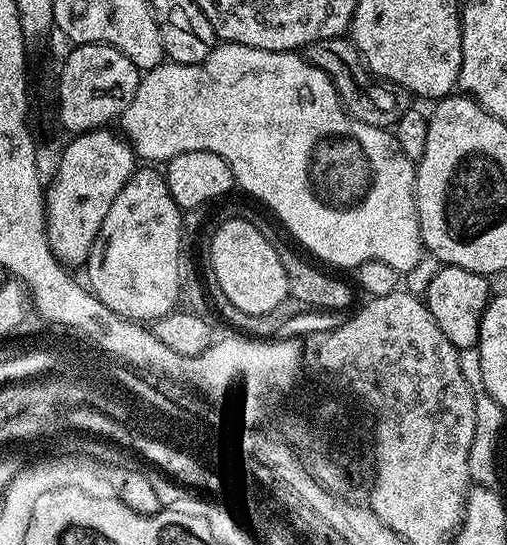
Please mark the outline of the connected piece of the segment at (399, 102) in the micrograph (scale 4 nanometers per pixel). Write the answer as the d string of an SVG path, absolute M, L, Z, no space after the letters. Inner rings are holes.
M352 39L316 40L314 44L308 45L307 59L309 63L329 75L345 111L367 126L392 129L397 119L411 106L410 93L404 88L382 82L371 75Z

